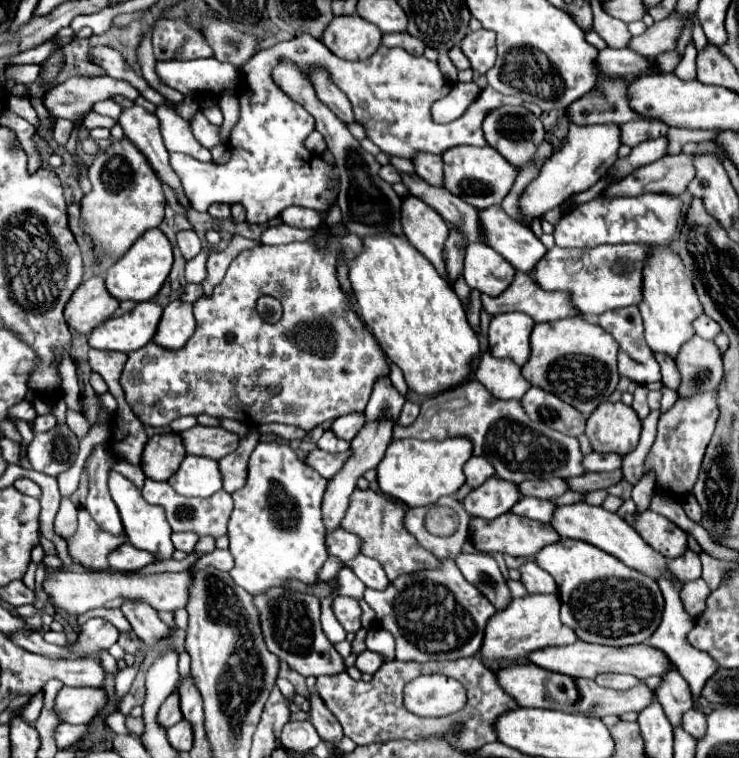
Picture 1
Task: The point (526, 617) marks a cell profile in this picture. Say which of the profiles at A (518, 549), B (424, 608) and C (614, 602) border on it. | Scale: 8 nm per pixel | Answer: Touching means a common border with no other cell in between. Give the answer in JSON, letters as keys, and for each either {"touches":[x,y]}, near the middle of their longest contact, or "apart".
{"A":"apart","B":{"touches":[485,628]},"C":{"touches":[562,621]}}

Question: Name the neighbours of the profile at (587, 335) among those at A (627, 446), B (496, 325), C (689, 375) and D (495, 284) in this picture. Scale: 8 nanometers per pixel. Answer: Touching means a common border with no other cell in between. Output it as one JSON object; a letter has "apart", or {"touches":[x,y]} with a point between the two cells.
{"A":{"touches":[596,408]},"B":{"touches":[530,346]},"C":"apart","D":"apart"}

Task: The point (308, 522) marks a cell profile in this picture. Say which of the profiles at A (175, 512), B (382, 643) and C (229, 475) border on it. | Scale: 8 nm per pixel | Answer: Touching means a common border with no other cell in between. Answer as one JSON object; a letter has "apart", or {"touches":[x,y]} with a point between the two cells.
{"A":{"touches":[230,513]},"B":"apart","C":{"touches":[247,468]}}

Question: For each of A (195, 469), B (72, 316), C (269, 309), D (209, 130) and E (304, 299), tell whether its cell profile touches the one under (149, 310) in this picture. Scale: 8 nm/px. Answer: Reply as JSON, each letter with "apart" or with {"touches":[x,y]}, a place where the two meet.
{"A":"apart","B":{"touches":[98,325]},"C":"apart","D":"apart","E":{"touches":[140,347]}}

